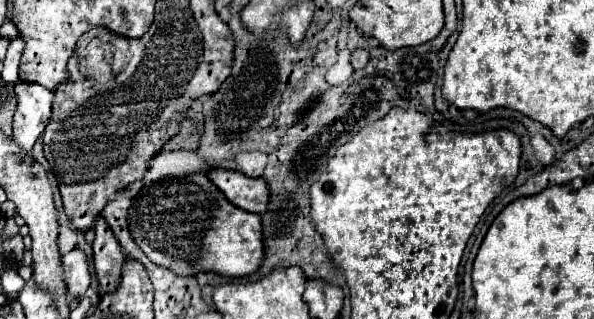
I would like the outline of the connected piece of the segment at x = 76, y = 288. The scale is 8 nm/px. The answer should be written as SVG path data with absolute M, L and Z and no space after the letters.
M72 250L62 256L62 266L66 274L66 286L70 296L84 296L84 292L90 286L90 272L88 272L88 262L86 254L80 250Z

